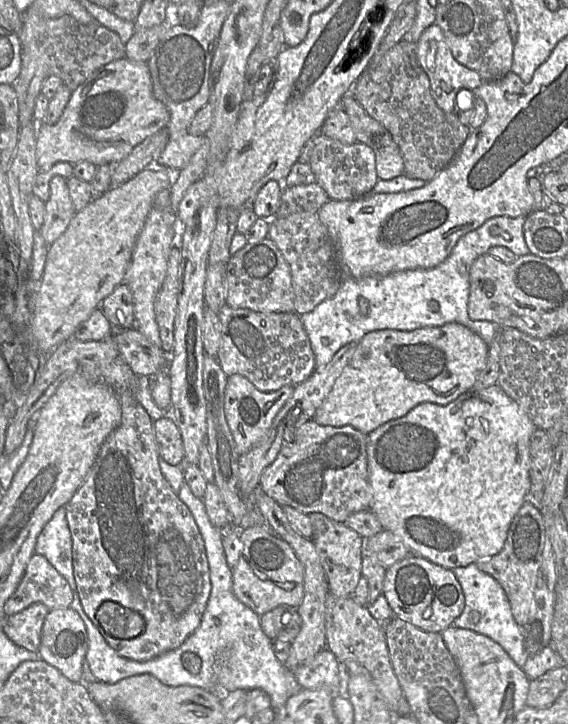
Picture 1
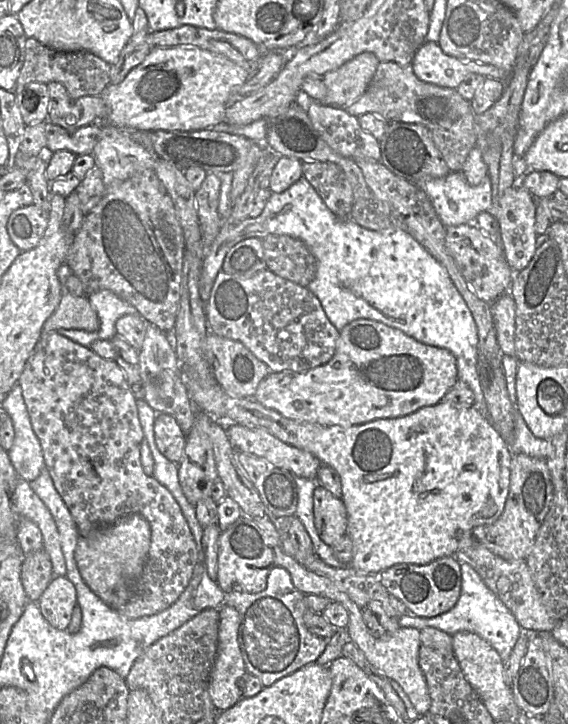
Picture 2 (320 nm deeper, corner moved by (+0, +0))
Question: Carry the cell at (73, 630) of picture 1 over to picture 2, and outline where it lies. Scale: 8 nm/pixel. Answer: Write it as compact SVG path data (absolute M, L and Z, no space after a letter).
M55 576L38 601L43 617L58 630L67 630L75 606L77 592L65 576Z

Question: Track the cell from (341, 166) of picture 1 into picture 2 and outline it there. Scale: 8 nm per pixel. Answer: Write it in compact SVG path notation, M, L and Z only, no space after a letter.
M300 91L300 95L298 95L298 103L308 112L314 128L334 151L348 158L380 160L379 141L361 128L356 116L350 115L344 108L324 105L312 100L303 91Z

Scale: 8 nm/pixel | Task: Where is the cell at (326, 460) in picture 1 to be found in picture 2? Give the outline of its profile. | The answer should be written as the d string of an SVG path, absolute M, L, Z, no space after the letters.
M235 423L228 426L225 431L230 444L236 451L263 458L275 467L289 471L294 477L317 479L322 463L310 452L286 444L260 428L250 428Z

